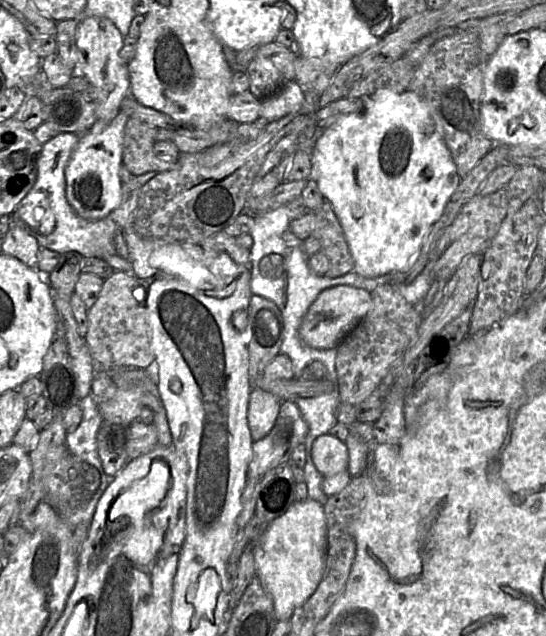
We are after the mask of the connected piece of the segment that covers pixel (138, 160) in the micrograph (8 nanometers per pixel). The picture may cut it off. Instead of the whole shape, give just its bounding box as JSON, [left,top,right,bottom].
[123,118,178,175]

